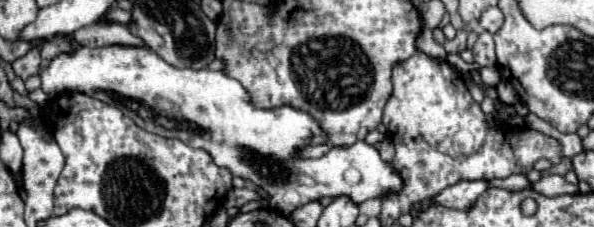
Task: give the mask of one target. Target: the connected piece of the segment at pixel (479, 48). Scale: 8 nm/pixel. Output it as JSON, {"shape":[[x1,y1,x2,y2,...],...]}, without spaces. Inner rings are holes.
{"shape":[[489,32,479,34,479,40,473,46,473,56,475,56,475,62,479,66,497,66,493,34,489,34]]}

